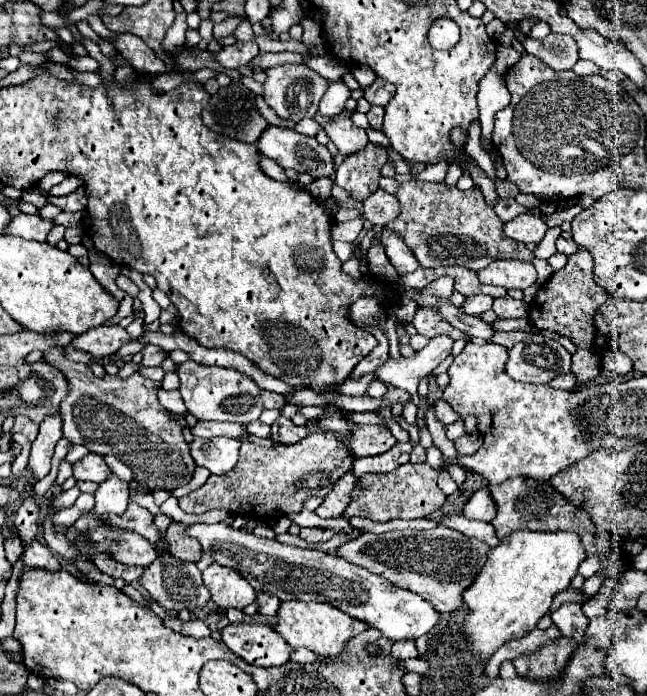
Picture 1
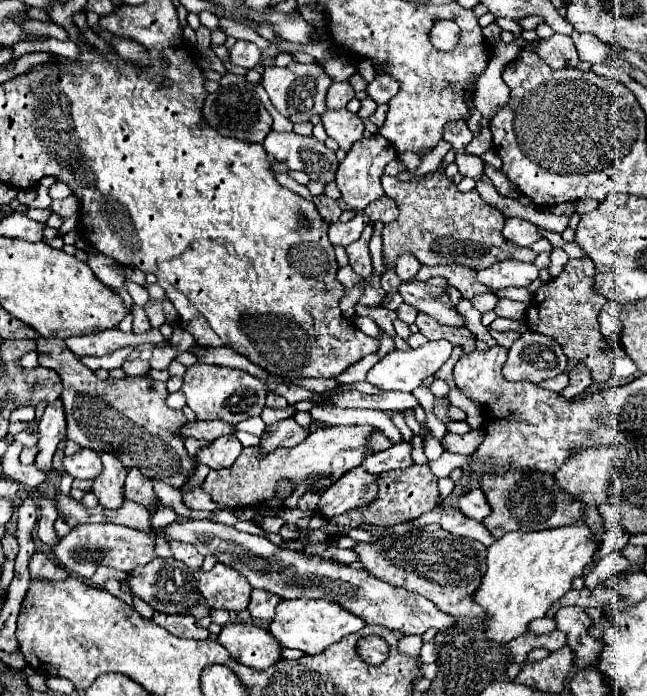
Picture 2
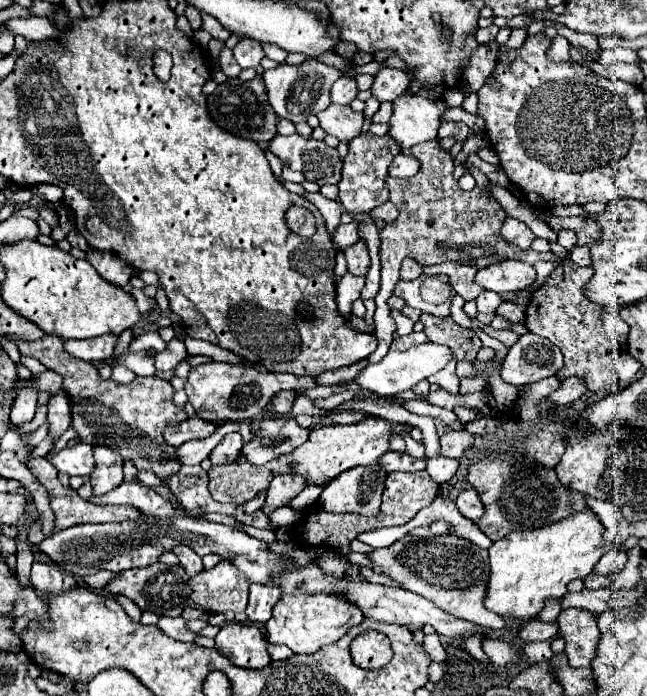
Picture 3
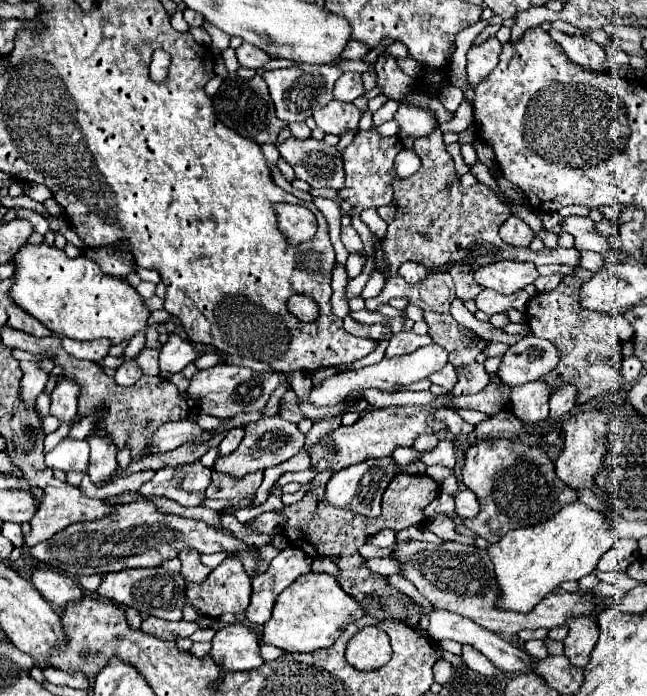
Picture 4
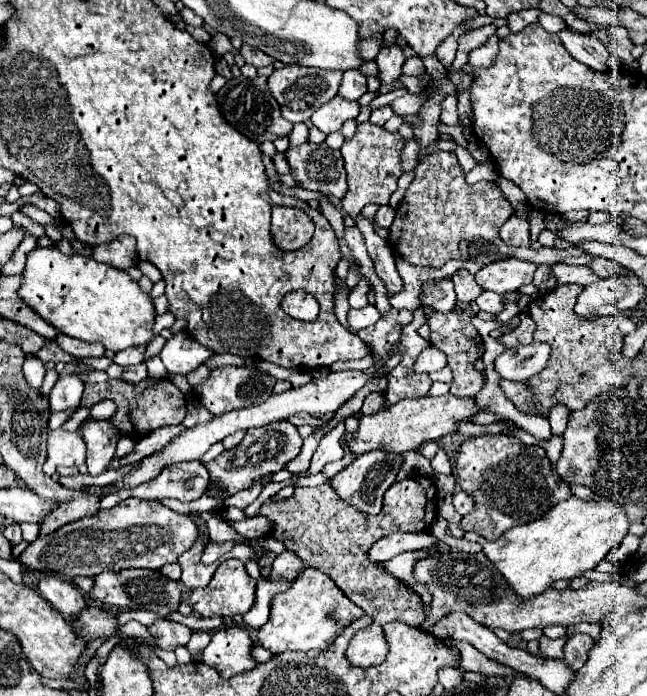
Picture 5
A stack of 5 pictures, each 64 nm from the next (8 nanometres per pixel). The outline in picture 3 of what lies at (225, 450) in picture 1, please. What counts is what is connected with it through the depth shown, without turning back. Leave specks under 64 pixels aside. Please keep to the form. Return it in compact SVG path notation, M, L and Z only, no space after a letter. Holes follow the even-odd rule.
M238 432L234 434L228 434L222 438L222 442L210 452L208 460L214 464L214 466L222 466L222 464L232 464L232 460L238 458L242 450L242 436Z

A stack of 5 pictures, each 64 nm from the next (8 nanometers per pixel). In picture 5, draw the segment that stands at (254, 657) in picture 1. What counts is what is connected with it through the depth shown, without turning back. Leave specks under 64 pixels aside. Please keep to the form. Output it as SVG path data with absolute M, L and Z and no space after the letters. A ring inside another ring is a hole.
M244 626L222 628L212 634L212 642L204 648L202 662L216 668L222 678L252 670L258 662L252 658L252 640Z

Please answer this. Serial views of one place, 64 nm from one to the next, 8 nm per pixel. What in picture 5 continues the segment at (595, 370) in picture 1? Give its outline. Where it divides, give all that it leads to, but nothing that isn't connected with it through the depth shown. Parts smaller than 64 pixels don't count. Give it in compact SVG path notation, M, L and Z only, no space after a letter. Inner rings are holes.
M554 404L552 406L552 410L548 414L548 420L550 420L550 426L552 426L552 434L562 434L564 432L570 412L572 410L566 404Z

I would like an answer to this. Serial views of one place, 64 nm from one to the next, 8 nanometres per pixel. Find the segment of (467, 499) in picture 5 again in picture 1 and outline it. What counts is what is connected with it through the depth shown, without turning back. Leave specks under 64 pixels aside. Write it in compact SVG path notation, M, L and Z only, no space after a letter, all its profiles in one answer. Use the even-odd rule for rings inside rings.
M480 488L478 492L474 492L472 498L464 506L466 518L482 520L482 522L492 522L496 512L498 512L496 502L492 500L492 494L490 494L488 488Z

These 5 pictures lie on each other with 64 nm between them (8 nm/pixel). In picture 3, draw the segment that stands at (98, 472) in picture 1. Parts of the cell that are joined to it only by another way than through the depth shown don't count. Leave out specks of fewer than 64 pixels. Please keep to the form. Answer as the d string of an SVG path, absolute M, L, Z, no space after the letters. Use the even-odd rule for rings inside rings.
M76 444L72 448L64 448L52 464L58 468L58 472L66 472L68 476L90 476L94 470L94 452L88 444Z

